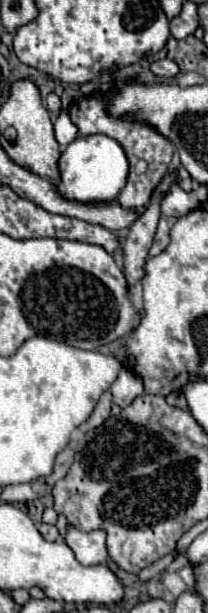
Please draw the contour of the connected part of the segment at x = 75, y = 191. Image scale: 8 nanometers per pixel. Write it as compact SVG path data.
M105 135L77 137L61 151L57 167L59 167L59 183L55 185L57 193L67 201L77 201L85 205L115 201L119 191L125 187L129 173L129 161L121 145L117 145L117 141Z

